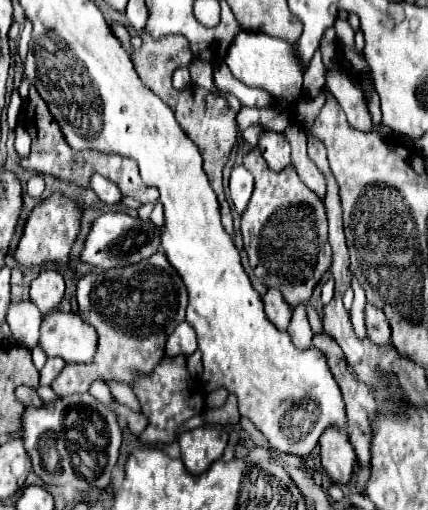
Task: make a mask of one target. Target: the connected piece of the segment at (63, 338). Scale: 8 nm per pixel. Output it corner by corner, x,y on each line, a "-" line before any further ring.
53,311
43,315
39,347
47,357
61,357
65,363
89,363
97,349
97,333
79,315

